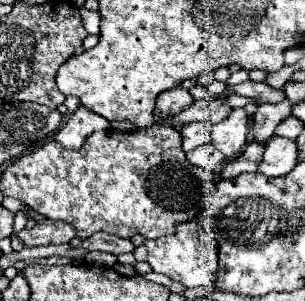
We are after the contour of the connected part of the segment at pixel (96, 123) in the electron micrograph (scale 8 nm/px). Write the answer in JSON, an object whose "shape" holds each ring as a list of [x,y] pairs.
{"shape":[[[79,107],[69,117],[69,121],[57,131],[55,139],[67,149],[81,149],[89,133],[105,131],[107,127],[109,127],[109,121],[105,121],[97,113],[91,113],[87,107]]]}

